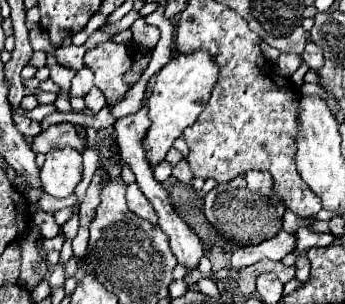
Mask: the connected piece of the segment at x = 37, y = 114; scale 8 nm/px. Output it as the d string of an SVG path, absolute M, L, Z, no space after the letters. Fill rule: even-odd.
M39 104L32 110L24 110L22 107L19 107L16 110L16 113L26 115L37 122L41 122L45 116L53 113L55 110L54 104Z

